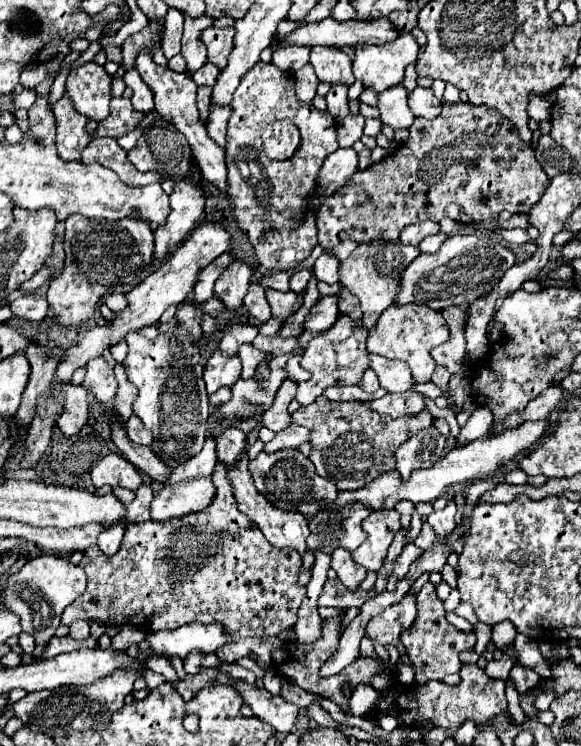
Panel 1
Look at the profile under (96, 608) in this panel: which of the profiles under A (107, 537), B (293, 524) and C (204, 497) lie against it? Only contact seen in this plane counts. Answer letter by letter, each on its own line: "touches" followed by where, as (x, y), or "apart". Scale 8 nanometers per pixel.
A: touches (119, 546)
B: touches (252, 520)
C: touches (193, 511)

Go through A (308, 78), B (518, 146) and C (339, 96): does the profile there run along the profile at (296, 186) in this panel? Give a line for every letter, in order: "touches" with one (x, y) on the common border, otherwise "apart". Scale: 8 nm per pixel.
A: touches (296, 94)
B: touches (316, 227)
C: touches (331, 115)

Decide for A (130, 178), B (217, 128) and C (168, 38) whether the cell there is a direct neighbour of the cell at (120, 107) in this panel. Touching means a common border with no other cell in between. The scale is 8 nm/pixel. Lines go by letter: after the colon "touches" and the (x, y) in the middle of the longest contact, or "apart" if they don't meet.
A: touches (106, 135)
B: apart
C: apart

